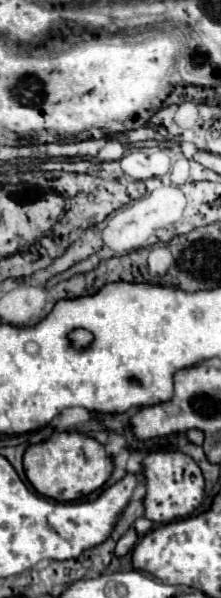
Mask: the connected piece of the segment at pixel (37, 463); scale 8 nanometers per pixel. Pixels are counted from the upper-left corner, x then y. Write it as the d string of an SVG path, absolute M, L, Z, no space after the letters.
M54 433L52 439L30 445L24 453L24 473L30 485L54 501L76 501L100 489L112 473L112 459L104 447L80 433Z

